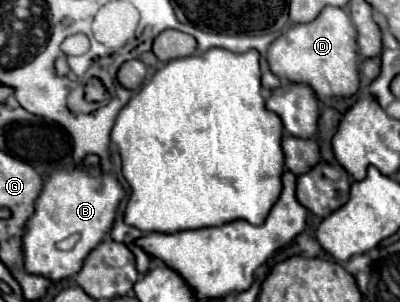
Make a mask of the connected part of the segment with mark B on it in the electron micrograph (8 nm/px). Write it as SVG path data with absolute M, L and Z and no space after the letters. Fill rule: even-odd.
M86 155L80 165L68 169L54 169L44 183L44 189L36 201L34 215L28 219L22 235L22 253L24 265L28 273L42 275L50 281L62 281L74 277L84 257L102 241L104 233L110 231L116 207L124 195L122 185L114 175L106 175L98 171L100 157ZM100 173L100 175L92 175ZM74 233L80 233L80 241L74 245L72 251L58 251L54 245Z

